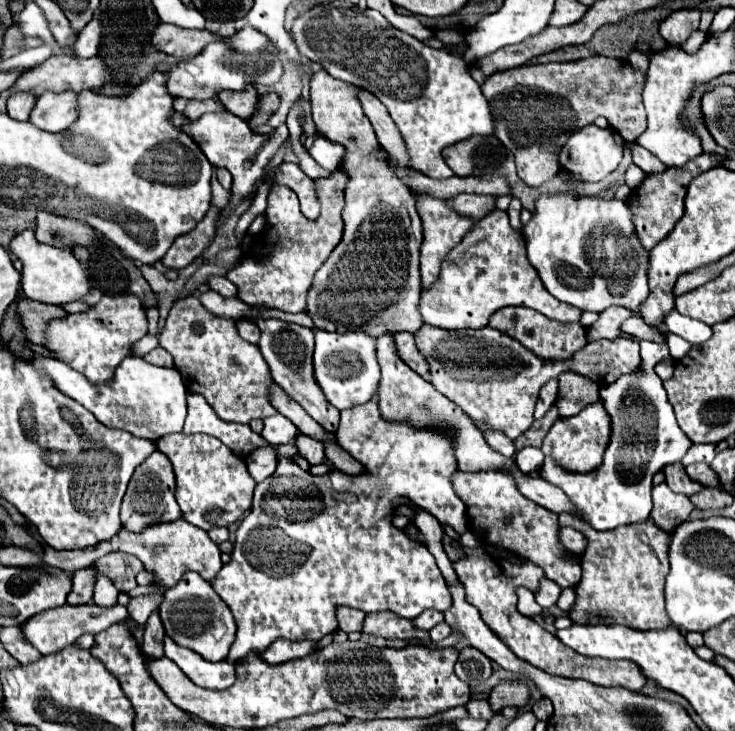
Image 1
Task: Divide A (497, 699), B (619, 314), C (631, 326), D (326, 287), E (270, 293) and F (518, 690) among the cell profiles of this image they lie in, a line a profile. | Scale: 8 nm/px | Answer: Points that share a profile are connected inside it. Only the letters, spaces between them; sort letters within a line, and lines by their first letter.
A F
B
C
D
E

